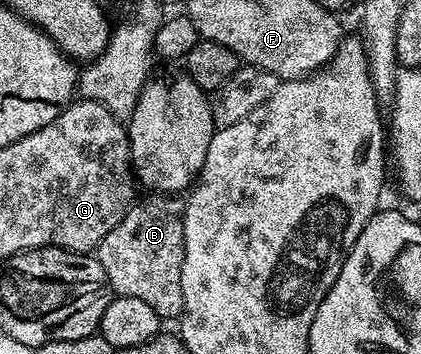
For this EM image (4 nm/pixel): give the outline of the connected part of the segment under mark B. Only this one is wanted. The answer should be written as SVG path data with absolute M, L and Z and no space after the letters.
M161 192L146 197L150 198L144 199L143 202L141 200L135 201L131 205L129 212L120 220L120 224L116 224L116 228L112 228L112 232L108 232L108 236L104 236L104 240L98 245L96 257L99 264L104 268L104 272L110 281L110 289L115 295L136 296L136 300L144 300L144 304L148 304L152 308L152 312L156 312L159 318L163 320L169 320L169 318L178 320L181 319L184 310L184 292L180 288L180 272L184 264L184 220L182 219L184 206L181 201L177 202L179 200L177 197L167 196Z

